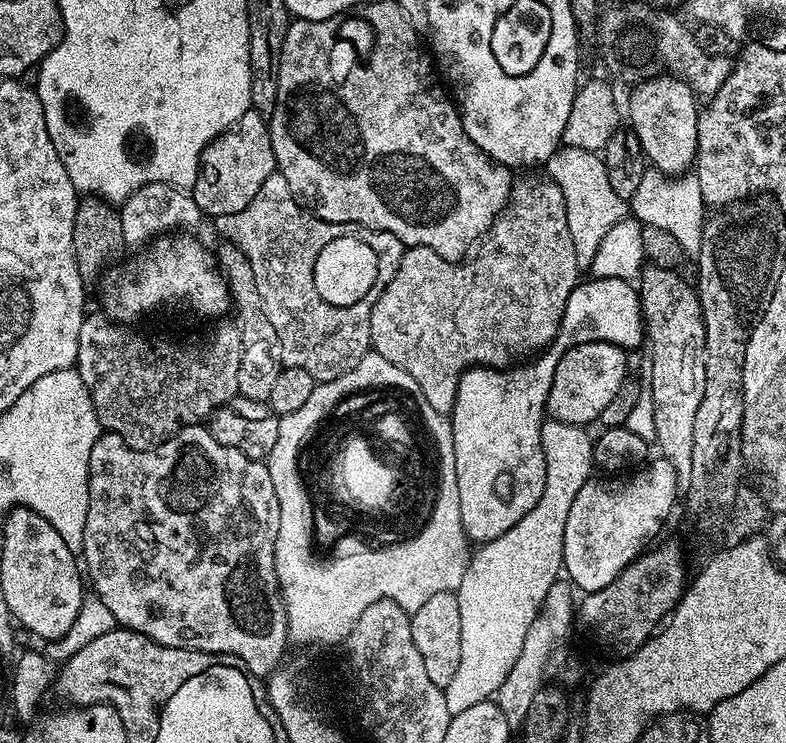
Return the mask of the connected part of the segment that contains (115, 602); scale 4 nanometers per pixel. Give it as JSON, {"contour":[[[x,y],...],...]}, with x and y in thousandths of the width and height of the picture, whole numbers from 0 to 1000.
{"contour":[[[263,575],[233,576],[225,587],[218,587],[198,603],[186,606],[170,606],[144,581],[128,580],[127,588],[120,595],[112,629],[104,764],[116,795],[130,810],[135,810],[135,821],[145,826],[151,844],[193,851],[192,856],[198,861],[209,861],[209,867],[244,867],[244,872],[280,872],[280,878],[299,878],[316,903],[332,913],[345,910],[358,898],[361,887],[360,851],[366,847],[361,806],[349,762],[349,735],[352,729],[354,670],[349,666],[349,649],[344,645],[340,623],[318,616],[293,600],[282,600],[282,595],[272,591]]]}

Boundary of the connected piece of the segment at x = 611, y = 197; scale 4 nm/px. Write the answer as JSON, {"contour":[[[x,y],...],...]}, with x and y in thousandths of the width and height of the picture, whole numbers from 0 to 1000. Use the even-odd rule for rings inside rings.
{"contour":[[[714,197],[697,214],[695,230],[696,241],[704,242],[715,256],[715,266],[720,266],[720,304],[725,304],[725,322],[730,324],[730,347],[738,362],[752,362],[756,342],[761,342],[761,331],[766,331],[776,304],[800,289],[800,271],[781,261],[767,214],[754,201]]]}

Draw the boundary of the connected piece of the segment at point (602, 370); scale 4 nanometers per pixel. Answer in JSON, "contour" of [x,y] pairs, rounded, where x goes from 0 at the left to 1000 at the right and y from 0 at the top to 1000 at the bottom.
{"contour":[[[751,460],[720,471],[710,487],[710,498],[705,498],[705,514],[695,545],[696,559],[721,571],[757,572],[766,552],[771,552],[781,530],[786,530],[795,511],[800,510],[799,485],[794,479],[798,479],[795,470],[776,460]]]}

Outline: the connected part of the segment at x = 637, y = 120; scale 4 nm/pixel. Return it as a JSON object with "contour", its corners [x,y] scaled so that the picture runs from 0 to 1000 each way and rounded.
{"contour":[[[841,100],[830,108],[816,108],[803,120],[804,131],[799,135],[796,156],[804,160],[803,176],[808,178],[819,203],[821,217],[833,230],[846,237],[863,237],[874,233],[882,225],[888,197],[888,132],[873,108],[854,100]]]}

